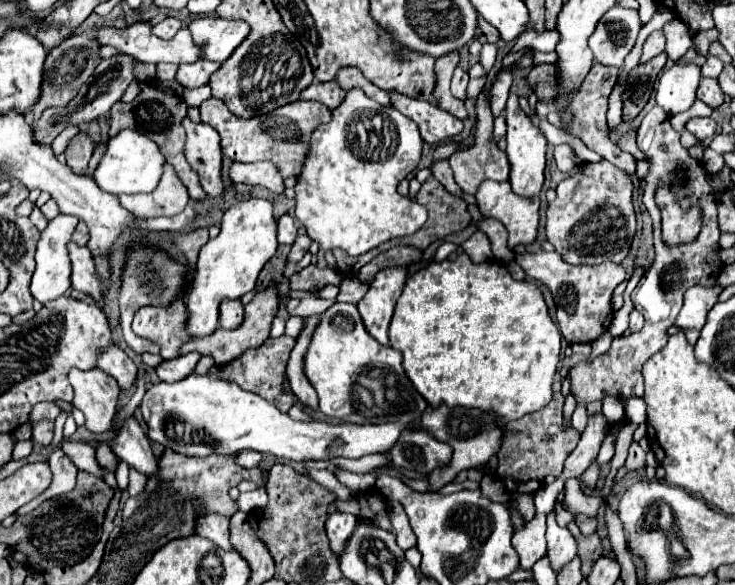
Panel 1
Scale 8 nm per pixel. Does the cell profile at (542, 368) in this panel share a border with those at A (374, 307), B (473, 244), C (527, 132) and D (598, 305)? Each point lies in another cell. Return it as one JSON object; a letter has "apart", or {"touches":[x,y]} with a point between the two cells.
{"A":{"touches":[393,311]},"B":{"touches":[473,260]},"C":"apart","D":{"touches":[558,328]}}

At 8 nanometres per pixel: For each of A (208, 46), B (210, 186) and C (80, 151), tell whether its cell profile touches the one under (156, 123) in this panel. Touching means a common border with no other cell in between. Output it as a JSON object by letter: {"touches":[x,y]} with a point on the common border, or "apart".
{"A":"apart","B":{"touches":[186,157]},"C":"apart"}

